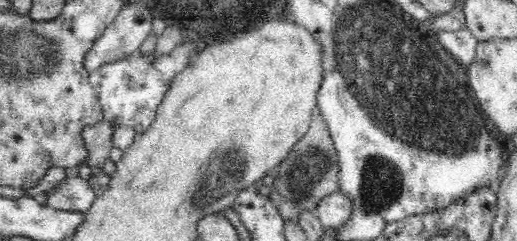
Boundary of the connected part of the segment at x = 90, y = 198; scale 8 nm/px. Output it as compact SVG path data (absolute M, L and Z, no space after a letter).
M65 176L45 194L49 206L64 210L87 211L95 200L89 179L80 176Z

